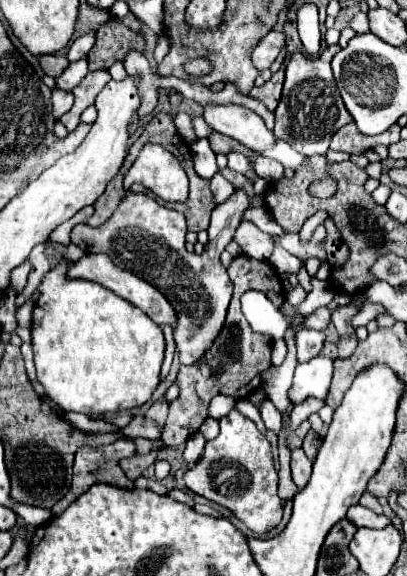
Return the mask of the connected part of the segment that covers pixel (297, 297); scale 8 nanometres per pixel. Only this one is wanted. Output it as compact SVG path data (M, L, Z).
M300 286L290 288L286 293L286 301L288 301L293 306L298 306L306 298L307 293Z

